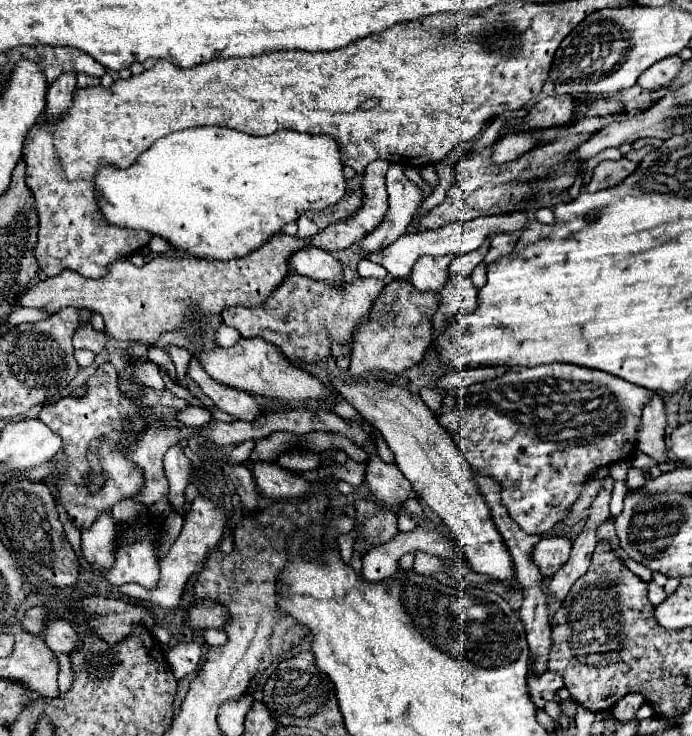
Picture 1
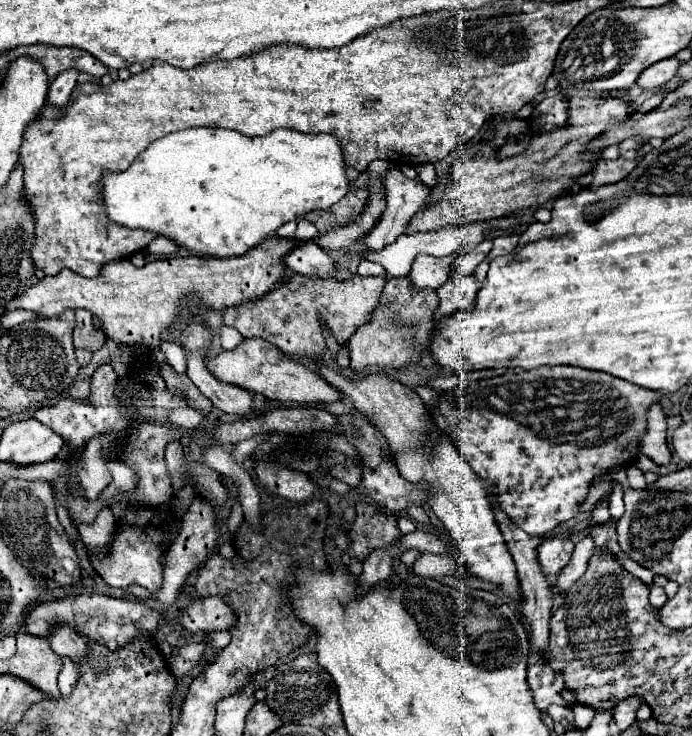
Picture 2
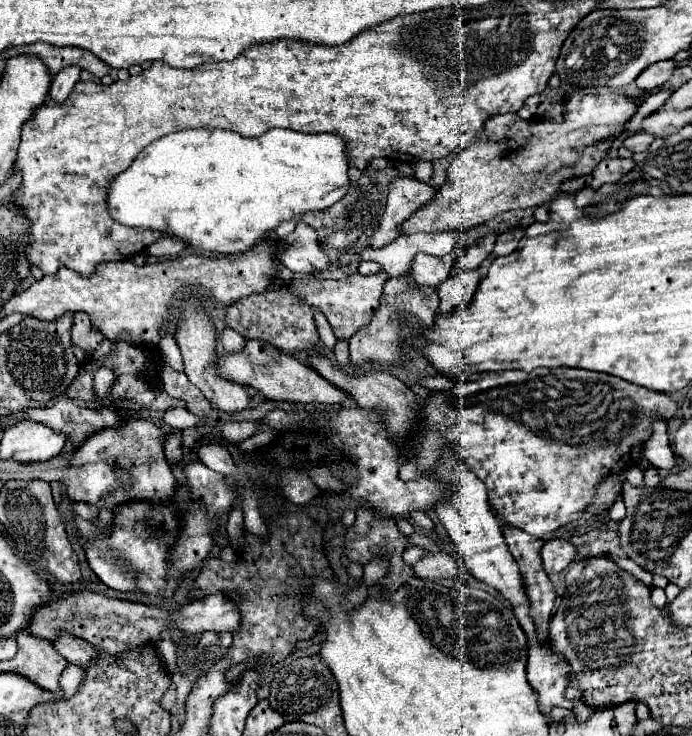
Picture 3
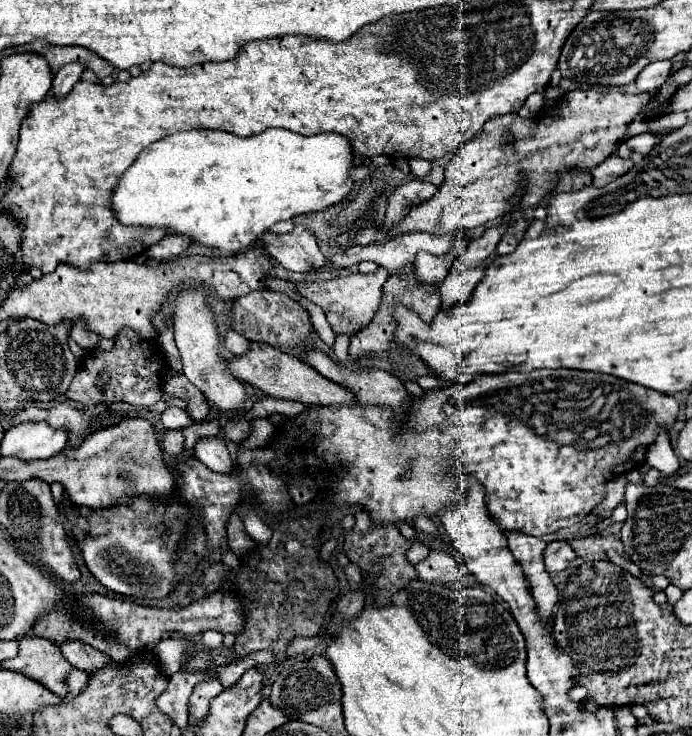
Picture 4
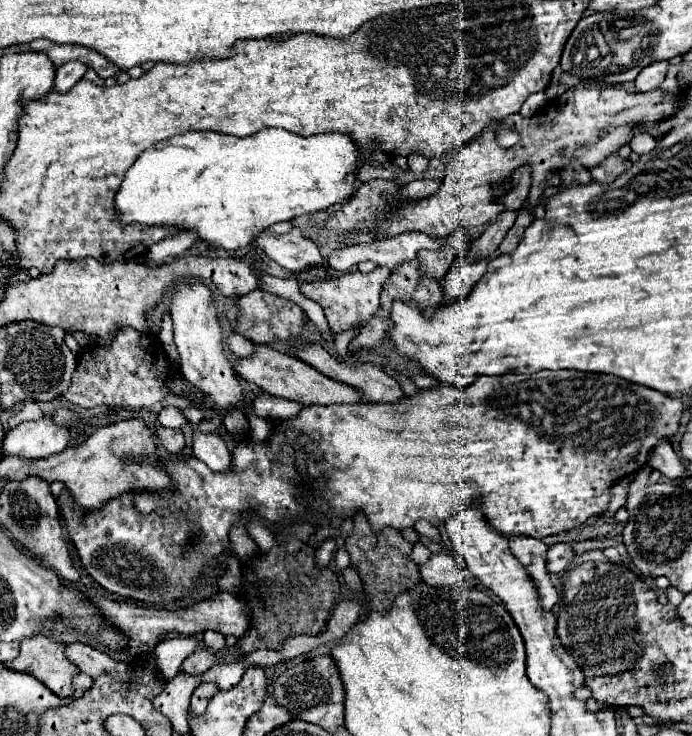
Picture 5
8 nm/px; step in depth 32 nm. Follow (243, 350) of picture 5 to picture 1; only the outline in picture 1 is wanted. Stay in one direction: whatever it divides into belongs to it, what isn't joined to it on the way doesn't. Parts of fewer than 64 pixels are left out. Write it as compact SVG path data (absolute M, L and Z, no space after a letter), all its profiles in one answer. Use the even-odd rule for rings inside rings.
M222 324L222 326L218 328L218 332L216 332L216 340L218 340L218 344L224 346L224 348L230 348L230 346L236 344L240 338L242 338L240 332L236 332L236 328L230 328L230 326L226 326L226 324Z

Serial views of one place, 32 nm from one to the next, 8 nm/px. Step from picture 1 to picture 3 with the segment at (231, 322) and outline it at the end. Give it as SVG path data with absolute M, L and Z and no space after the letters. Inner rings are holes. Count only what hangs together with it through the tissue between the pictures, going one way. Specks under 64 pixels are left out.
M380 270L380 274L370 276L350 274L342 280L298 278L290 282L288 288L268 288L260 294L250 294L248 298L238 300L228 308L226 324L238 334L242 334L246 340L262 340L288 354L312 352L320 346L312 308L318 306L326 314L336 338L350 338L356 330L360 330L372 320L386 278L388 274L384 270Z

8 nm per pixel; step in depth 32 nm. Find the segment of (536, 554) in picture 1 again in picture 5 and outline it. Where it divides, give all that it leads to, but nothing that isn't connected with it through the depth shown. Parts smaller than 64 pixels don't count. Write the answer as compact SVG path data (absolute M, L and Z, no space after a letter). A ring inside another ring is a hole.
M554 544L548 550L548 564L546 564L546 568L548 568L550 574L560 574L560 572L568 570L572 560L574 560L572 546L568 546L568 544Z

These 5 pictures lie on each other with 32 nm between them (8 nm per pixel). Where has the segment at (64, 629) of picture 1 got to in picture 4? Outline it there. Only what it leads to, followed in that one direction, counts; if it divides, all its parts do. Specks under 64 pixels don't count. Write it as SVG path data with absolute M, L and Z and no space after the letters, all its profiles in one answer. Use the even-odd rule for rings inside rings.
M62 642L62 644L60 644L60 650L62 650L64 658L66 658L72 666L76 666L76 668L88 672L88 674L98 672L100 666L102 666L102 668L106 668L106 666L124 668L122 662L112 662L108 656L104 656L102 652L94 650L94 648L88 646L88 644L82 644L82 642Z

